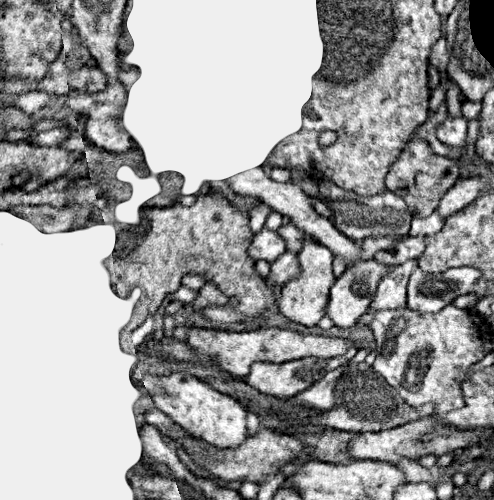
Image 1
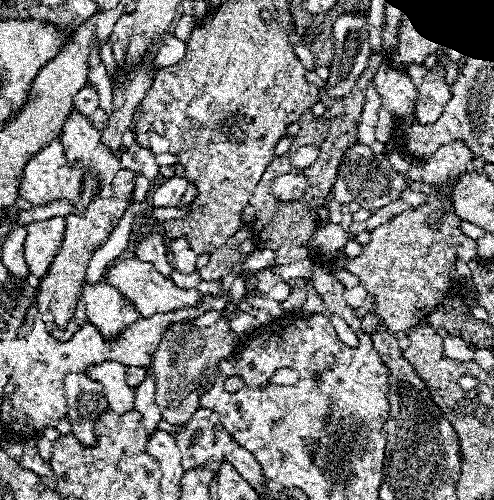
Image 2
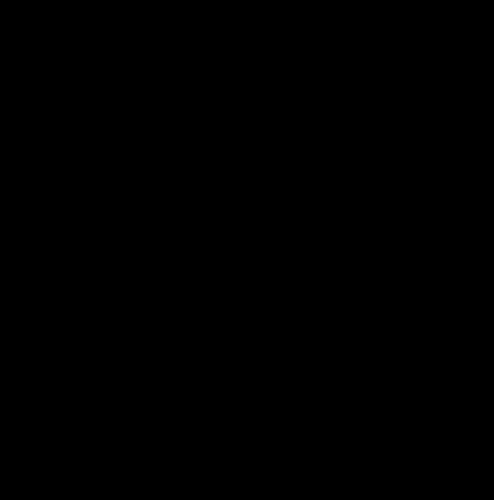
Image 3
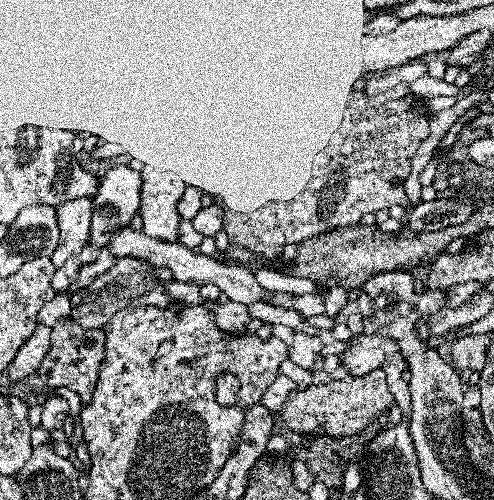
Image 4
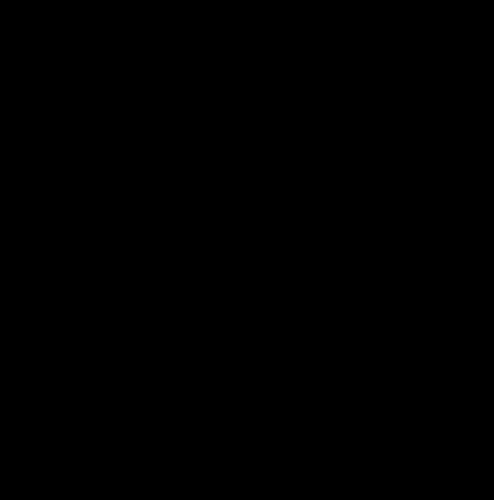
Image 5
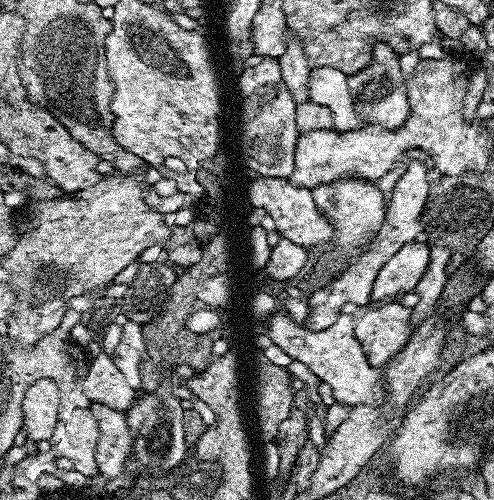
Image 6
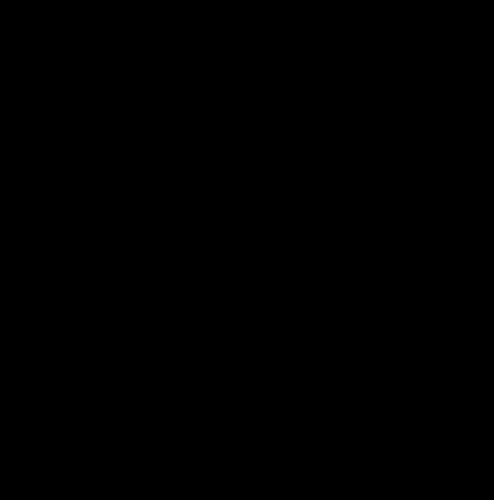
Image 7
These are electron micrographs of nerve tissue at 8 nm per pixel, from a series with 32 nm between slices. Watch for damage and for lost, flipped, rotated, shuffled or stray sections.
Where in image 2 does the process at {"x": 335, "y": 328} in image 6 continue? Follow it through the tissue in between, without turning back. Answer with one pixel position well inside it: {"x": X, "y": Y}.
{"x": 100, "y": 171}

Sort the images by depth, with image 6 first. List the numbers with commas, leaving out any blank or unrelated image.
6, 2, 4, 1

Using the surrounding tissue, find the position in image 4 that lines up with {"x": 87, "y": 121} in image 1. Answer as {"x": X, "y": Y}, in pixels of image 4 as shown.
{"x": 414, "y": 286}

